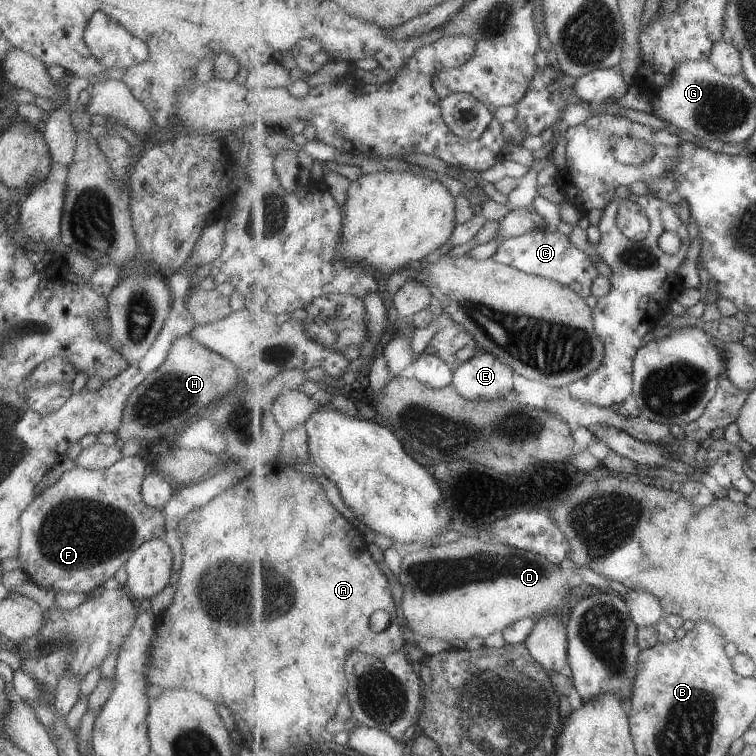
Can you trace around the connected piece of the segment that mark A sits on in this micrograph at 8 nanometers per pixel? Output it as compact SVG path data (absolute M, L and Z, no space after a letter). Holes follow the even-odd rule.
M275 460L275 461L272 461L272 462L271 462L271 463L269 463L269 464L268 464L268 465L266 465L266 466L264 466L264 467L256 467L256 468L250 468L250 470L248 470L248 474L247 474L247 476L246 476L246 477L245 477L245 478L244 478L244 479L242 479L242 480L240 480L240 482L238 482L238 484L236 484L236 485L235 485L235 486L232 486L232 488L230 488L230 489L229 489L229 490L226 490L226 491L225 491L225 492L224 492L224 493L221 493L221 494L220 494L220 495L219 495L219 496L216 496L216 497L215 497L215 498L214 498L214 499L213 499L213 500L210 500L210 502L208 502L208 503L207 503L207 504L206 504L206 505L205 505L205 506L202 506L202 507L201 507L201 508L196 508L196 509L195 509L195 510L192 510L192 512L190 512L190 513L189 513L189 514L188 514L188 515L187 515L187 516L186 516L186 517L185 517L185 518L184 518L184 519L183 519L183 520L180 520L180 524L178 524L178 527L177 527L177 528L176 528L176 531L177 531L177 532L178 532L178 535L179 535L179 536L180 536L180 538L181 538L181 540L182 540L182 545L183 545L183 561L184 561L184 562L182 562L182 568L181 568L181 570L180 570L180 575L179 575L179 576L180 576L180 577L179 577L179 579L178 579L178 583L177 583L177 586L178 586L178 588L176 588L176 594L174 594L174 602L172 602L172 604L170 604L170 607L169 607L169 608L168 608L168 610L166 610L166 612L164 612L164 613L163 613L163 614L160 614L160 615L159 615L159 616L156 616L156 623L155 623L155 638L154 638L154 639L153 639L153 641L152 641L152 645L151 645L151 652L150 652L150 655L149 655L149 660L148 660L148 663L147 663L147 668L146 668L146 669L145 669L145 671L144 671L144 672L143 672L143 674L144 674L144 675L145 675L145 680L146 680L146 681L147 681L147 682L148 682L148 683L149 683L149 684L150 684L150 685L158 685L158 686L159 686L159 687L162 687L162 688L164 688L164 689L180 689L180 688L186 688L186 689L189 689L189 690L192 690L192 691L195 691L195 692L196 692L196 693L199 693L199 694L202 694L202 696L206 696L206 698L210 698L210 700L212 700L212 702L222 702L222 704L224 704L224 706L228 706L228 708L230 708L230 710L232 710L232 714L234 714L234 720L236 720L236 728L238 728L238 730L240 730L240 734L242 734L242 746L246 746L246 748L250 748L250 750L270 750L270 752L284 752L284 750L288 750L288 748L294 748L294 746L300 746L300 744L314 744L314 742L320 742L320 740L322 740L322 734L324 734L324 730L326 730L326 726L328 726L328 724L330 724L330 722L332 722L332 720L334 720L334 716L336 716L336 712L337 712L337 710L336 710L336 708L338 708L338 706L340 706L340 704L341 704L341 703L342 703L342 700L343 700L343 699L344 699L344 696L347 696L347 694L348 694L348 693L349 693L349 688L348 688L348 686L350 686L350 680L348 680L348 674L346 674L346 660L348 660L348 656L350 656L350 652L352 652L352 648L358 648L358 646L368 646L368 648L370 648L370 644L376 644L376 650L374 650L374 653L376 653L376 654L378 654L378 653L382 653L382 654L384 654L384 655L390 655L390 654L393 654L393 652L394 652L394 651L396 651L396 650L399 650L399 649L402 649L402 648L408 648L408 644L407 644L407 642L406 642L406 639L404 639L404 636L402 636L402 625L403 625L403 624L404 624L404 622L406 622L406 620L407 620L407 618L406 618L406 616L404 616L404 614L403 614L403 612L402 612L402 610L401 610L401 608L400 608L400 606L398 606L398 602L397 602L397 600L396 600L396 596L395 596L395 592L394 592L394 585L393 585L393 584L392 584L392 583L391 583L391 580L390 580L390 578L388 578L388 577L387 577L387 576L386 576L386 574L384 574L384 572L382 572L382 568L380 568L380 564L379 564L379 558L380 558L380 557L379 557L379 554L378 554L378 553L377 553L377 551L376 551L376 550L375 550L375 547L374 547L374 546L373 546L373 545L372 545L372 544L371 544L371 542L370 542L370 540L369 540L369 536L368 536L368 535L366 535L366 534L365 534L365 532L364 532L364 531L362 531L362 530L361 530L361 529L360 529L360 528L359 528L359 527L358 527L358 526L356 526L356 525L355 525L355 524L354 524L354 523L352 523L352 522L350 522L350 520L348 520L348 518L346 518L346 516L343 516L343 515L342 515L342 514L340 514L340 510L338 510L338 508L336 508L336 506L334 506L334 504L332 504L332 500L330 500L330 498L328 498L328 492L326 492L326 488L324 488L324 486L322 486L322 484L320 484L320 482L318 482L318 478L316 478L316 474L315 474L315 475L312 475L312 474L310 474L310 473L309 473L309 472L307 472L307 471L305 471L305 470L304 470L304 469L302 469L302 468L298 468L298 467L294 467L294 466L292 466L292 465L288 465L288 464L287 464L287 463L284 463L284 462L283 462L283 461L281 461L281 460ZM378 610L381 610L381 611L386 611L386 612L388 612L388 613L389 613L389 614L390 614L390 615L391 615L391 617L392 617L392 620L390 620L390 625L389 625L389 627L388 627L388 628L387 628L387 629L385 629L385 630L384 630L384 631L382 631L382 632L376 632L376 630L374 630L374 628L372 628L372 616L374 616L374 614L376 614L376 612L378 612ZM278 612L280 612L280 614L282 614L282 616L278 616L278 618L276 618L276 620L268 620L268 618L272 618L272 616L274 616L274 614L278 614Z

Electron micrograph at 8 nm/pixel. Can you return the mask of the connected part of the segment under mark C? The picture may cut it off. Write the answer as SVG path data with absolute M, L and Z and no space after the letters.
M561 226L559 230L550 233L545 230L534 230L526 235L514 237L502 242L499 250L499 261L504 265L517 267L519 270L526 273L547 277L562 285L572 288L578 292L582 297L592 295L592 286L594 280L598 278L600 272L594 266L592 257L588 256L586 252L578 250L570 238L567 228Z

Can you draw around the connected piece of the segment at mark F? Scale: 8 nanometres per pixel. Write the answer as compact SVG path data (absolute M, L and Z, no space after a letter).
M139 456L123 457L113 466L90 469L76 465L52 486L48 486L22 512L19 519L21 538L19 559L22 569L36 585L48 591L94 593L127 564L144 542L165 537L165 515L162 509L144 502L141 487L146 477L146 462Z

